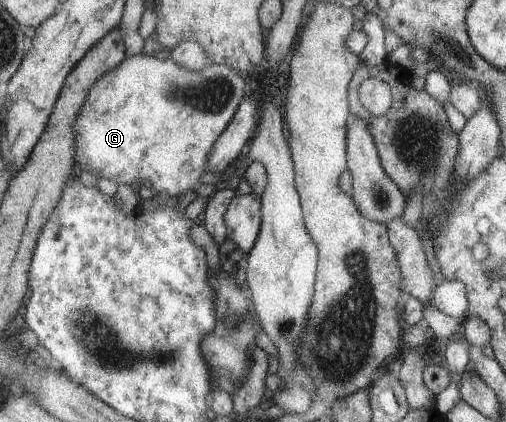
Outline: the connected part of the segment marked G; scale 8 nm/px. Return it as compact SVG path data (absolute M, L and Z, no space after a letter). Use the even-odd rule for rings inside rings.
M141 53L136 56L126 57L117 67L114 67L110 72L105 73L101 79L98 79L94 87L86 95L82 108L78 113L78 118L74 123L77 164L81 166L81 169L92 170L98 178L112 179L117 185L127 184L133 187L141 183L141 181L150 181L152 184L151 191L155 195L165 198L178 198L183 204L188 200L192 201L195 199L195 189L199 185L203 185L199 179L203 177L203 173L206 173L206 164L210 159L214 145L222 137L222 133L227 127L230 126L236 111L249 94L248 86L244 74L223 64L208 63L201 71L197 71L177 63L171 55L166 59L159 59L153 55L143 55Z

